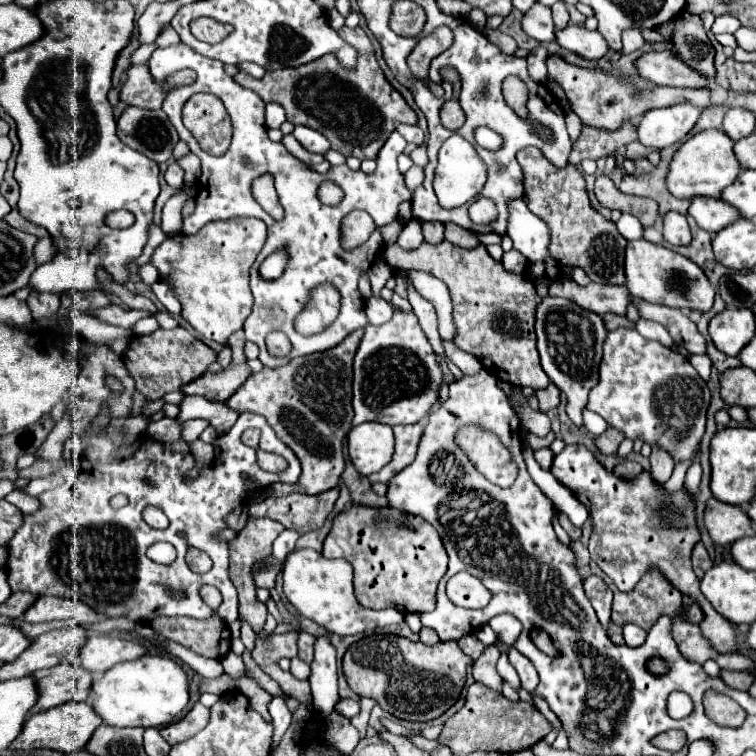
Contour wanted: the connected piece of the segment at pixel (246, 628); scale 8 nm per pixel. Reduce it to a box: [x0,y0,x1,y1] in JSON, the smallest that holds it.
[239,618,255,652]

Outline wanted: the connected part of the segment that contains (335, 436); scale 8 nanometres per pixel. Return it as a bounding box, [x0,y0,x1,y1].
[229,330,363,497]

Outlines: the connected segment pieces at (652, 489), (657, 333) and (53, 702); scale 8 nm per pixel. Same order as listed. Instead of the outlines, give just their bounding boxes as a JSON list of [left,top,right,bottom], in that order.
[[551,444,737,654],[635,320,673,346],[31,664,93,714]]

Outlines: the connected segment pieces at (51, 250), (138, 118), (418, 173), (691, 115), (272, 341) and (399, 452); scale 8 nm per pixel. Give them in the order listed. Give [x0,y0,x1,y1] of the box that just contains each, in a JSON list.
[[35,236,57,264],[117,106,179,164],[403,166,423,192],[637,104,703,150],[265,332,291,356],[369,422,423,482]]

